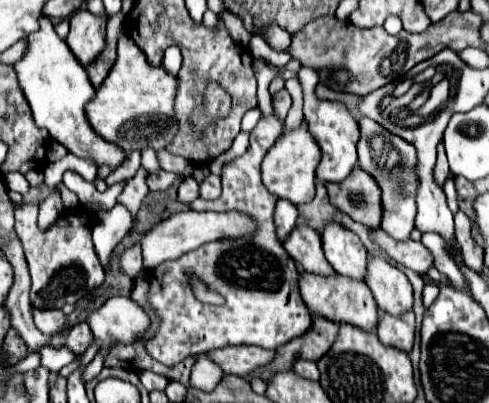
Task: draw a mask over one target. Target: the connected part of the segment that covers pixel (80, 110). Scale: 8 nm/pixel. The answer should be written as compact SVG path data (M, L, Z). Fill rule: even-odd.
M42 16L38 22L40 28L28 36L26 54L14 62L18 84L30 104L36 126L46 128L52 138L56 138L76 156L92 156L98 166L108 164L112 168L118 168L126 158L124 152L118 146L102 140L86 120L84 106L92 100L94 86L90 84L84 66L78 62L78 58L72 56L68 44L54 32L50 18Z

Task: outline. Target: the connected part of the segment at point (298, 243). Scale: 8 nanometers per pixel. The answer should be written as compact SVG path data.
M296 226L284 240L284 250L290 254L290 258L306 272L332 276L336 274L334 268L328 264L322 252L320 236L310 226Z

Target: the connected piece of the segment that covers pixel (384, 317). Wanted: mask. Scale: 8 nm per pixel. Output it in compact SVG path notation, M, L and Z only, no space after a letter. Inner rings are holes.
M380 312L376 332L382 344L410 352L414 344L414 312L400 314L398 318L394 318L392 314Z

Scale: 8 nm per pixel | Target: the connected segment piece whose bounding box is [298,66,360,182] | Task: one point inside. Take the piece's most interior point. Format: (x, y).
(334, 128)

